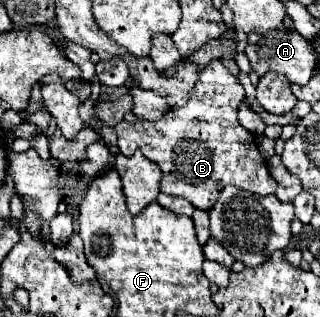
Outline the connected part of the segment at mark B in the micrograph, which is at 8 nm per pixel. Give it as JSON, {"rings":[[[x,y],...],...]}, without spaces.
{"rings":[[[212,60],[202,72],[200,78],[194,86],[194,92],[188,100],[186,106],[182,108],[170,108],[160,120],[150,122],[150,120],[136,120],[134,124],[128,122],[118,122],[116,124],[116,134],[118,134],[118,148],[124,156],[132,156],[136,148],[142,150],[146,158],[156,162],[162,168],[162,180],[160,180],[160,190],[170,196],[186,198],[192,206],[200,210],[210,210],[212,204],[218,200],[218,192],[226,184],[236,184],[242,190],[254,192],[254,194],[274,194],[276,192],[276,180],[268,172],[268,162],[260,154],[256,146],[256,136],[246,130],[238,122],[238,104],[244,98],[244,88],[236,80],[234,74],[228,72],[226,66],[222,66],[220,60]]]}

